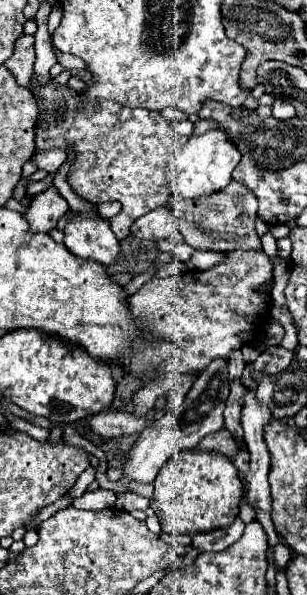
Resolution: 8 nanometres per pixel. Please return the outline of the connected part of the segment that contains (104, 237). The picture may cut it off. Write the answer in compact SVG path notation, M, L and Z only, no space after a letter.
M72 212L72 214L76 214L76 216L68 222L68 226L66 226L66 230L64 230L64 234L66 234L64 246L66 246L74 256L78 256L78 258L82 258L82 260L100 262L100 264L106 266L106 268L112 266L112 264L118 260L118 256L120 256L120 240L114 236L108 220L104 220L104 218L90 218L90 216L80 214L80 212Z

